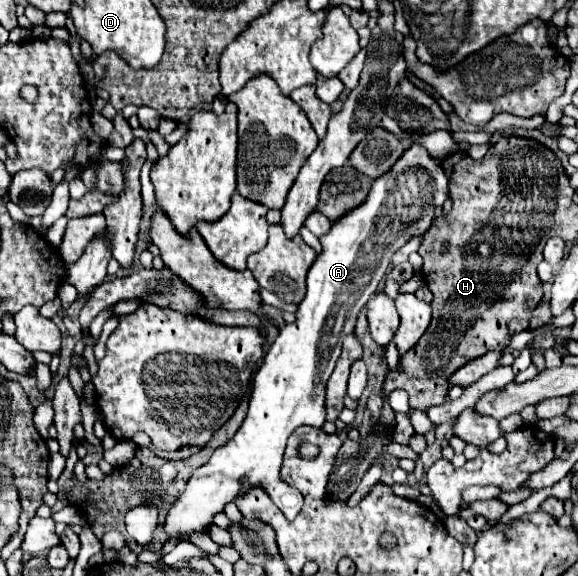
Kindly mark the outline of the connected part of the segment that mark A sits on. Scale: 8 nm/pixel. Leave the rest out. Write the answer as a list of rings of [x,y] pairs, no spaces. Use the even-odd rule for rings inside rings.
[[[414,143],[388,173],[374,179],[364,203],[336,219],[330,231],[320,237],[322,251],[308,271],[306,297],[298,305],[296,321],[280,327],[276,341],[258,367],[242,427],[224,447],[212,453],[206,465],[194,471],[186,491],[170,507],[166,519],[170,537],[180,533],[186,539],[190,531],[206,531],[212,515],[222,511],[228,501],[234,501],[244,483],[262,485],[288,519],[296,517],[302,509],[302,493],[280,479],[286,439],[300,425],[322,427],[326,421],[326,381],[340,357],[342,341],[354,333],[358,313],[376,293],[392,255],[412,237],[426,233],[436,217],[436,207],[446,199],[448,177],[444,169],[424,147]]]

